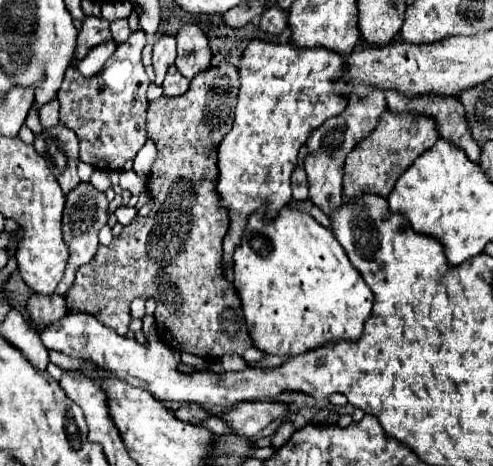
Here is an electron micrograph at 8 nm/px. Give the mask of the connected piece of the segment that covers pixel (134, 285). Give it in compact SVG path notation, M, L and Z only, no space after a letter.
M224 61L220 67L210 67L210 69L202 71L202 73L198 73L198 75L190 81L190 89L188 89L184 95L180 95L180 97L164 97L164 95L162 95L160 99L156 99L156 101L150 103L150 107L148 107L148 119L146 119L146 133L148 133L150 139L156 141L156 145L158 145L158 157L156 157L156 163L154 163L154 167L152 167L150 181L148 181L146 187L148 187L148 191L150 191L152 201L158 201L158 203L154 205L154 209L150 211L148 217L140 217L140 215L138 215L136 221L132 221L130 225L126 225L126 227L122 229L122 233L120 233L118 237L114 237L114 243L112 243L112 245L100 245L98 251L96 251L96 255L94 255L94 259L78 269L76 279L74 279L74 285L72 285L70 291L66 293L66 305L68 305L68 311L70 311L70 313L90 313L90 315L94 315L102 325L114 329L118 335L126 335L126 333L128 333L128 323L130 323L130 303L132 303L132 299L134 299L134 297L144 297L144 299L156 297L156 299L160 299L162 293L160 293L158 279L164 275L164 313L156 313L156 319L158 319L158 327L160 327L160 337L164 339L166 345L170 345L170 347L174 347L174 349L178 349L178 351L194 353L194 355L198 355L198 357L202 357L202 359L206 359L206 361L218 359L218 357L228 355L228 353L242 355L246 349L254 347L254 341L252 341L252 337L250 337L250 333L248 333L248 325L246 325L246 321L244 321L240 297L238 297L234 285L226 279L224 269L222 269L222 239L224 239L224 235L226 235L226 231L228 231L228 225L230 225L230 213L228 213L224 207L220 207L220 199L218 199L220 195L218 195L218 189L216 189L216 187L218 187L218 185L216 185L216 183L218 183L218 165L216 165L216 163L218 163L218 145L220 145L222 137L230 131L230 127L232 127L232 123L234 123L234 105L236 105L236 101L238 101L238 89L240 89L240 73L238 73L238 69L236 69L234 65L230 65L230 63Z

